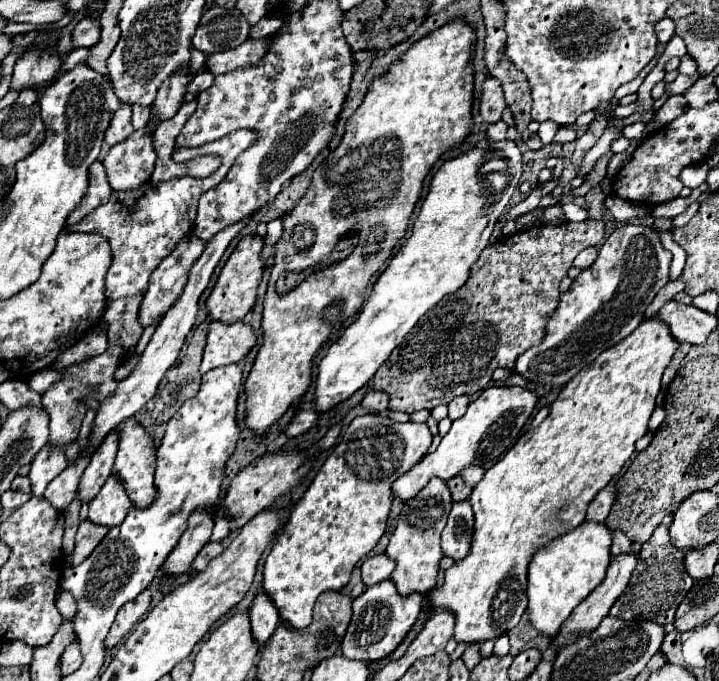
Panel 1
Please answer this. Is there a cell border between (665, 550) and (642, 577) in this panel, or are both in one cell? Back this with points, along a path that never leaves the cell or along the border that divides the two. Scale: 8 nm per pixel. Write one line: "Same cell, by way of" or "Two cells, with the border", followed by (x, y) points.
Same cell, by way of (646, 577)

